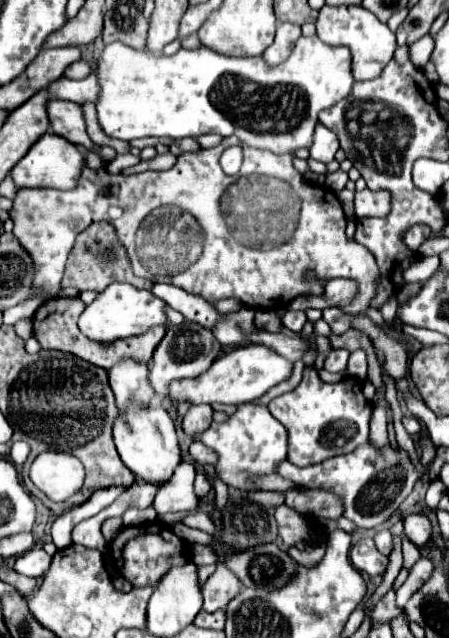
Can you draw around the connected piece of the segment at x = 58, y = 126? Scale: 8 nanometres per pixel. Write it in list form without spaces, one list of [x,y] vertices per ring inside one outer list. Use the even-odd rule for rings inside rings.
[[[52,99],[48,103],[48,119],[50,119],[50,129],[56,135],[68,139],[74,145],[82,145],[88,151],[98,151],[98,147],[92,143],[92,139],[86,133],[84,113],[78,103]]]

